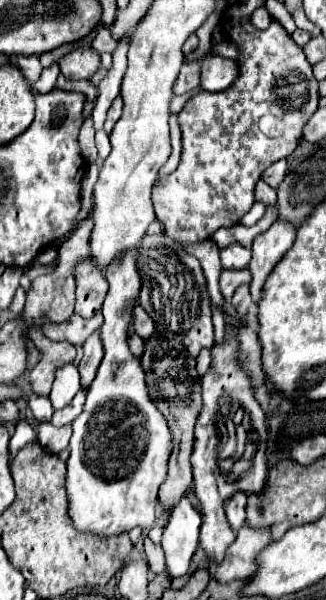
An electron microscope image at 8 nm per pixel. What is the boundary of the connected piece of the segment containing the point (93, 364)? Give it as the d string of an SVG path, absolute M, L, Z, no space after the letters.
M94 332L86 342L84 342L84 358L80 360L78 364L78 370L80 370L80 376L82 376L82 388L88 390L90 388L90 382L94 380L94 374L100 366L100 360L102 360L102 342L100 342L100 334Z

